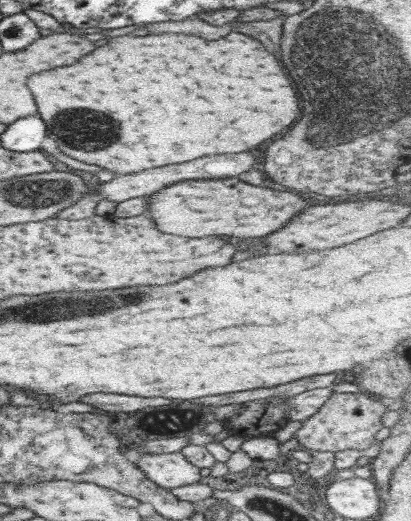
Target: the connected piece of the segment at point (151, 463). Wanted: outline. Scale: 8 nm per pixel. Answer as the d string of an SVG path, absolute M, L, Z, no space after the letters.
M179 452L158 455L138 453L134 462L152 483L166 490L196 483L201 478L199 468L188 463Z

